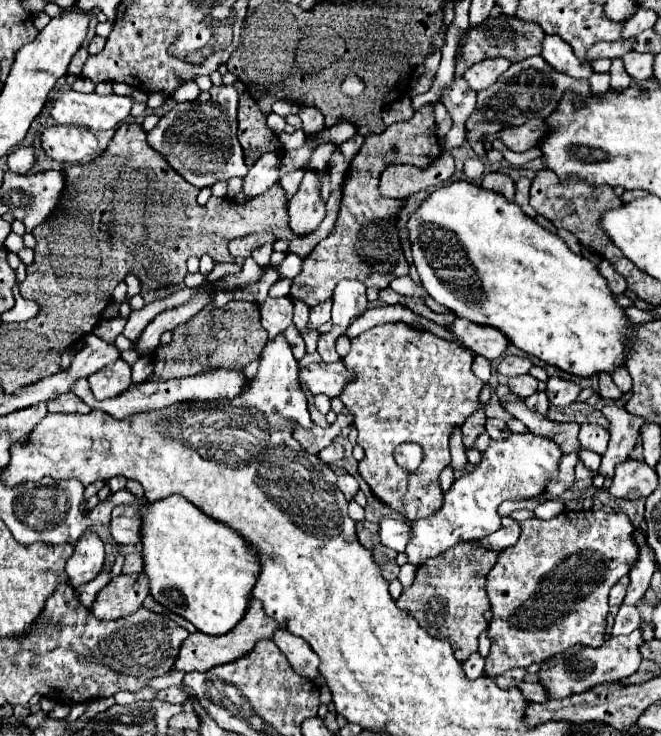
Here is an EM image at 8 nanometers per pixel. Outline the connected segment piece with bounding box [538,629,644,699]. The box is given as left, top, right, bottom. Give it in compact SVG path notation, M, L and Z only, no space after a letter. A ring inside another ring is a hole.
M634 629L630 635L618 635L618 637L606 639L596 649L586 647L578 653L566 655L558 663L542 663L542 667L538 671L538 681L548 691L550 699L564 699L564 697L570 697L576 693L584 693L586 689L592 689L594 685L600 685L606 681L622 681L624 677L630 677L632 673L636 673L636 669L642 661L640 651L638 651L640 641L644 641L642 633L640 633L640 629Z

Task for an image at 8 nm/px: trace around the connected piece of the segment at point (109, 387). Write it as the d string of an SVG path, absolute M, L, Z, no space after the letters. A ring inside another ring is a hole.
M116 361L112 365L106 365L104 369L92 373L88 377L90 389L94 393L96 399L110 399L116 397L120 393L124 393L124 389L130 387L130 365L126 361Z

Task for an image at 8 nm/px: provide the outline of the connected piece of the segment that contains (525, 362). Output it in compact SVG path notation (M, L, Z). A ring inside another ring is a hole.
M512 355L512 357L504 357L504 359L500 361L500 365L498 365L498 373L506 375L506 377L514 377L514 375L524 375L524 373L528 373L530 367L532 367L530 359Z

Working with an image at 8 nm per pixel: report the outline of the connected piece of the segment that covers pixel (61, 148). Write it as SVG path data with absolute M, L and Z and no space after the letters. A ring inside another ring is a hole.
M54 125L42 131L42 149L48 157L60 163L80 163L90 159L98 141L90 129L72 127L72 125Z

